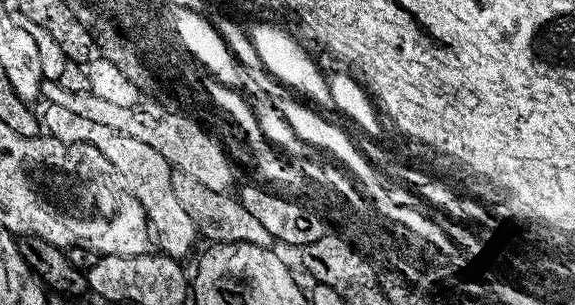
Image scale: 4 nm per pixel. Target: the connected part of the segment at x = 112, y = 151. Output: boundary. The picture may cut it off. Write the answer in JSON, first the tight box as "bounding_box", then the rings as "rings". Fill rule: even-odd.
{"bounding_box":[40,104,199,259],"rings":[[[49,104],[46,111],[41,111],[40,122],[45,133],[61,142],[87,142],[100,150],[102,155],[112,164],[127,190],[133,194],[146,213],[150,223],[156,246],[169,258],[185,259],[185,254],[194,246],[194,238],[199,237],[198,229],[192,224],[188,212],[176,200],[176,192],[172,188],[172,167],[156,148],[148,148],[144,140],[136,140],[124,132],[116,132],[108,128],[108,124],[96,124],[96,120],[88,120],[88,116],[80,116],[80,112],[72,112],[72,108],[64,108],[64,104]]]}

